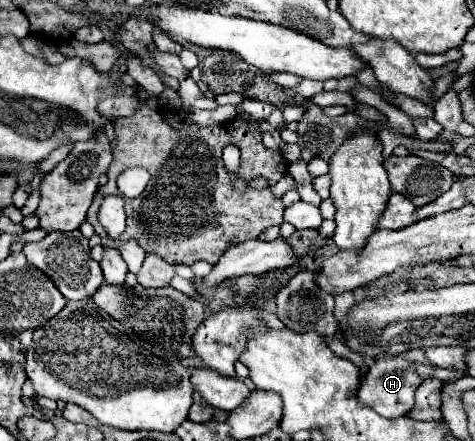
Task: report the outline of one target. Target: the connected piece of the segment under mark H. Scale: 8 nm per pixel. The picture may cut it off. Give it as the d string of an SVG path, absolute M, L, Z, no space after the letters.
M402 355L388 357L388 359L378 359L368 369L368 375L364 377L364 381L360 385L360 391L358 391L358 399L360 399L360 403L372 407L382 417L402 417L412 409L414 393L416 393L420 383L422 383L422 377L416 373L416 363L414 361L408 361Z

